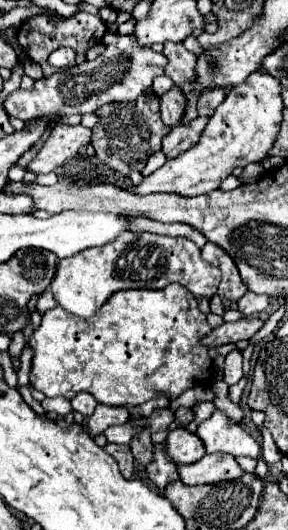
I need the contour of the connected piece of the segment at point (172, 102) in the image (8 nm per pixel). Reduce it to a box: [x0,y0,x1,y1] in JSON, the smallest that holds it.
[160,87,186,127]

